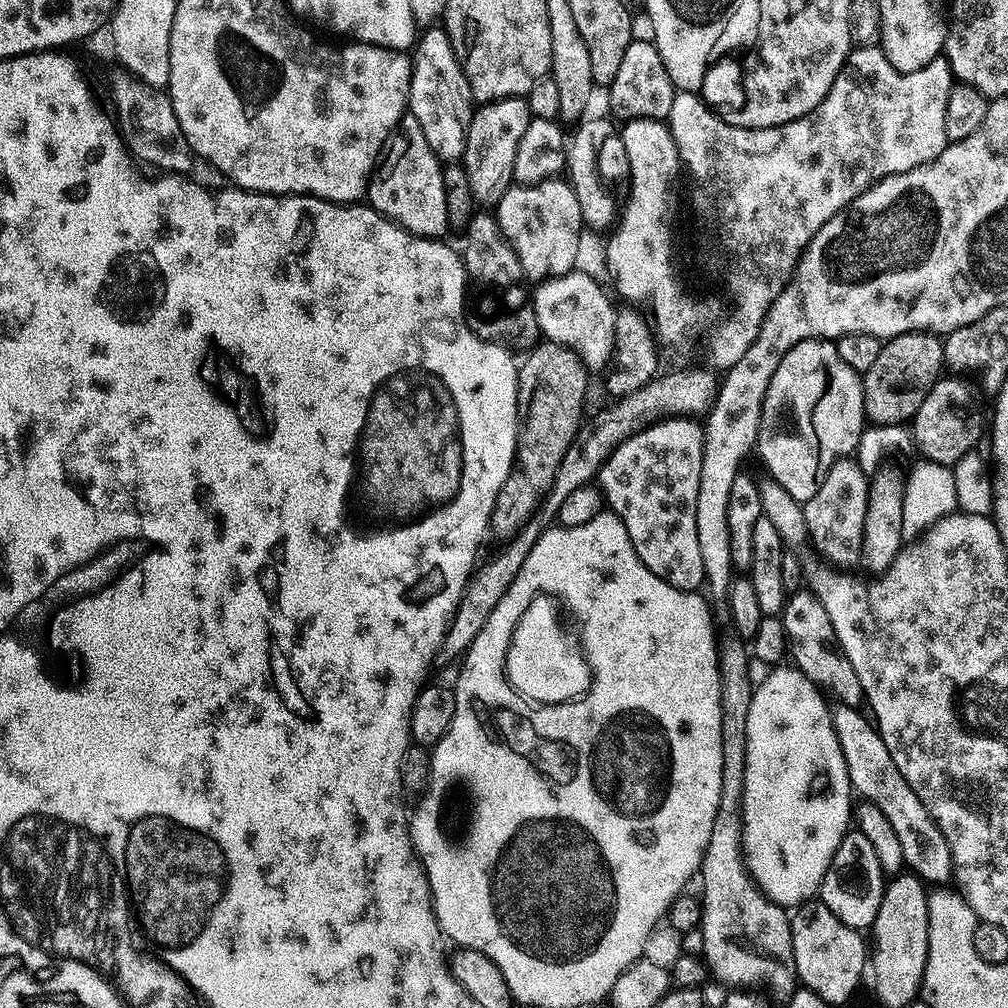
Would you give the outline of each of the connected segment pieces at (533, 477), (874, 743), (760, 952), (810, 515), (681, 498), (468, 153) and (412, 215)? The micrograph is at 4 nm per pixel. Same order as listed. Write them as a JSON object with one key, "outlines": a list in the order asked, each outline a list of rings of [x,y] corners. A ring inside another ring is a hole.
{"outlines":[[[[550,339],[537,343],[525,356],[526,360],[522,360],[517,369],[517,413],[521,422],[515,458],[502,490],[498,490],[496,505],[490,514],[491,531],[496,531],[503,538],[515,536],[548,495],[556,469],[579,435],[590,376],[572,348],[555,344]]],[[[841,703],[831,709],[834,734],[842,746],[848,777],[855,795],[878,806],[878,810],[882,810],[882,814],[886,816],[886,822],[894,826],[894,834],[898,834],[898,842],[902,842],[905,865],[919,876],[925,885],[944,886],[944,883],[947,880],[949,883],[954,876],[950,846],[926,806],[922,806],[918,794],[914,794],[910,782],[902,778],[902,770],[894,766],[894,758],[890,758],[890,750],[886,750],[886,742],[882,742],[873,721],[865,713],[864,717],[860,710],[859,707]]],[[[720,728],[720,797],[707,829],[708,841],[699,876],[704,883],[702,893],[702,919],[699,927],[704,935],[703,959],[713,977],[717,976],[728,986],[773,984],[784,994],[797,987],[796,965],[792,963],[792,921],[781,905],[773,904],[757,886],[748,870],[744,847],[744,771],[746,770],[746,734],[741,728]]],[[[852,458],[836,460],[834,466],[830,466],[830,470],[826,474],[826,478],[822,482],[822,486],[818,486],[818,494],[814,494],[814,498],[803,501],[804,521],[806,522],[806,530],[808,531],[807,539],[812,540],[812,544],[829,560],[832,564],[837,564],[837,569],[848,570],[853,566],[859,565],[859,552],[862,550],[863,542],[863,523],[866,521],[869,477],[859,467],[857,461]]],[[[673,415],[655,422],[627,436],[608,455],[598,473],[598,488],[603,503],[624,523],[624,534],[630,538],[632,551],[638,554],[651,575],[673,586],[700,586],[704,582],[704,567],[702,550],[698,550],[696,499],[704,457],[704,430],[699,423],[695,424],[695,419],[686,416]]],[[[524,98],[493,100],[491,104],[481,104],[473,111],[462,163],[477,201],[486,200],[490,206],[495,206],[506,190],[513,187],[514,157],[518,155],[518,142],[522,142],[522,134],[526,134],[529,119],[528,101]]],[[[405,114],[401,118],[369,179],[366,200],[375,212],[387,216],[392,223],[400,225],[414,236],[440,238],[443,237],[444,231],[449,231],[442,161],[430,146],[430,142],[426,142],[426,134],[422,134],[422,126],[418,118],[414,118],[411,114]]]]}

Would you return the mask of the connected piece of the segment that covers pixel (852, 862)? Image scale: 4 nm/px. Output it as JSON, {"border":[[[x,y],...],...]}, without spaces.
{"border":[[[849,830],[844,833],[842,842],[826,870],[824,880],[820,883],[818,899],[837,918],[846,922],[846,926],[868,930],[878,918],[885,887],[886,874],[878,862],[878,854],[874,854],[874,846],[870,846],[866,834],[858,830]]]}

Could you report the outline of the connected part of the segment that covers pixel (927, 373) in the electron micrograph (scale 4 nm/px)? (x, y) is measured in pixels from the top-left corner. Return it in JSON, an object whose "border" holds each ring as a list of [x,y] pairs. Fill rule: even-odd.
{"border":[[[931,330],[903,332],[883,341],[874,366],[862,373],[865,417],[873,425],[903,425],[911,421],[945,368],[943,339]]]}

